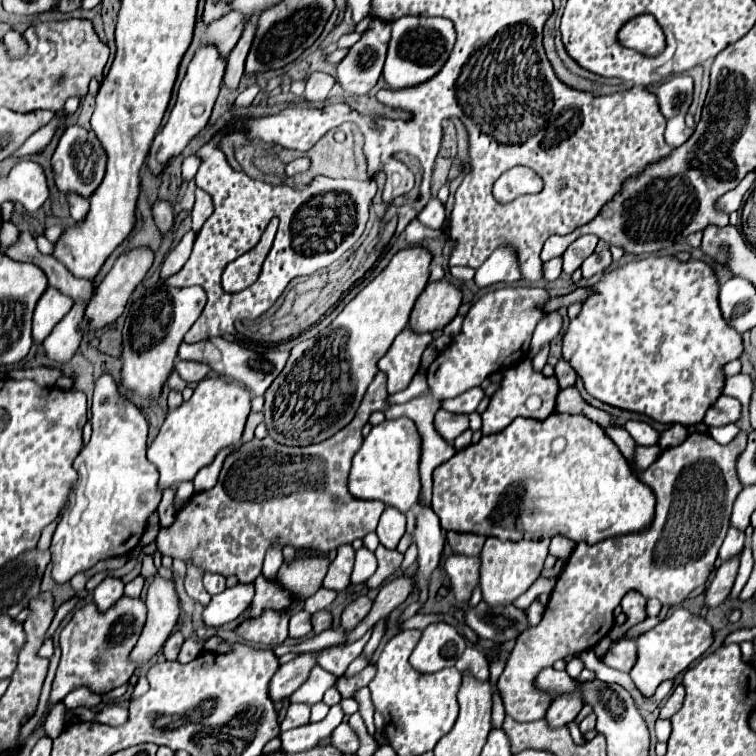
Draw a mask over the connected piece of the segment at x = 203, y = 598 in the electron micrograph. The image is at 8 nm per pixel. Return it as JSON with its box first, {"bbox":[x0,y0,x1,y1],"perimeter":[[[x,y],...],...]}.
{"bbox":[185,562,211,605],"perimeter":[[[189,562],[186,563],[186,566],[187,575],[185,577],[185,589],[187,589],[187,595],[189,595],[191,599],[195,599],[197,603],[207,605],[211,597],[209,597],[209,593],[205,593],[205,589],[203,589],[203,583],[201,583],[203,573],[201,573],[199,569],[195,569]]]}

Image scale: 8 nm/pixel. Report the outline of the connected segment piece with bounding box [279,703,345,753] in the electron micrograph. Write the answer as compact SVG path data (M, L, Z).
M337 703L329 709L329 715L319 723L309 723L305 727L281 731L281 735L279 735L281 749L287 751L287 753L299 753L299 751L305 751L305 749L311 749L311 747L319 745L343 721L343 715L345 713L343 713L341 705Z

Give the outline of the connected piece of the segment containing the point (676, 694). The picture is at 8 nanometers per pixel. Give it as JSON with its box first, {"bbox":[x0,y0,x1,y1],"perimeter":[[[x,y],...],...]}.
{"bbox":[659,685,685,719],"perimeter":[[[677,685],[673,689],[673,693],[667,697],[667,701],[661,705],[661,713],[659,717],[661,719],[671,719],[683,705],[683,697],[685,697],[685,687],[683,685]]]}

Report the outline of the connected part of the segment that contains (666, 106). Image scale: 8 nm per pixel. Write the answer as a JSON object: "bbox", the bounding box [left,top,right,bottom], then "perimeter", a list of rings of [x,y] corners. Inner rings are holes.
{"bbox":[657,75,693,119],"perimeter":[[[677,75],[657,89],[659,111],[669,119],[687,113],[693,97],[693,79],[689,75]]]}

